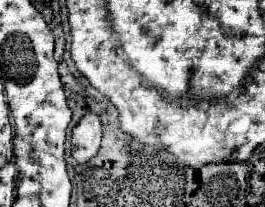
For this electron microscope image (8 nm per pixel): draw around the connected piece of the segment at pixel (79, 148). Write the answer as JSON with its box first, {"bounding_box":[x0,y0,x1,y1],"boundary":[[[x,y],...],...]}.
{"bounding_box":[72,113,102,163],"boundary":[[[86,113],[80,123],[72,129],[72,157],[76,163],[88,163],[100,149],[102,123],[96,113]]]}

